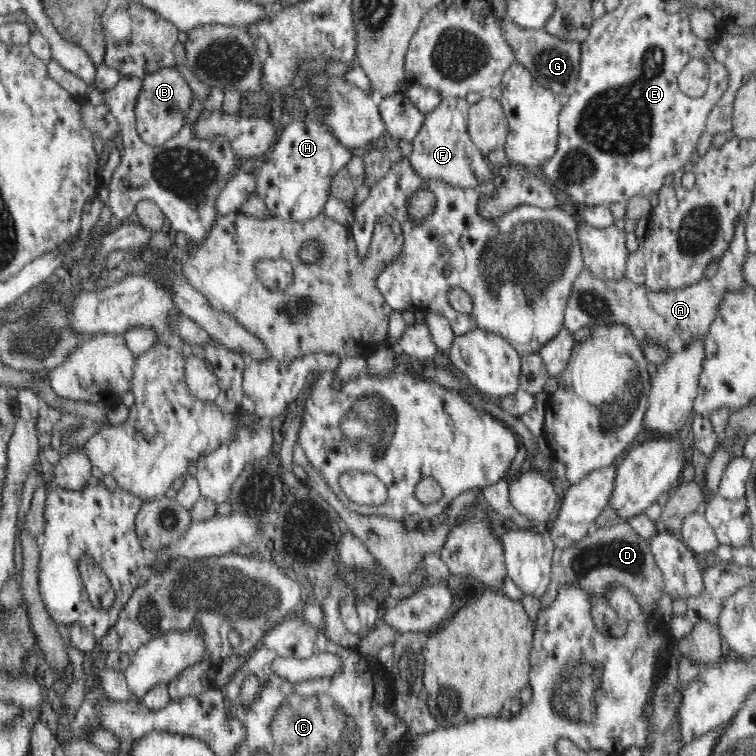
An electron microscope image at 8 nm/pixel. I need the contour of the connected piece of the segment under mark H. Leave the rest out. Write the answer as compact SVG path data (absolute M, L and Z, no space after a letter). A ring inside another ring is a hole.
M294 120L272 145L256 176L256 192L275 218L308 222L322 214L330 197L331 176L350 162L353 154L341 145L320 120Z

